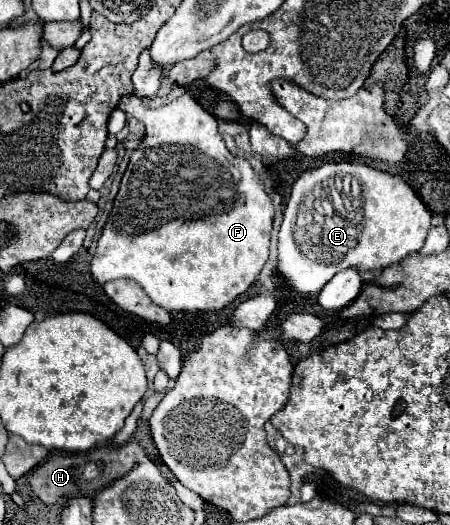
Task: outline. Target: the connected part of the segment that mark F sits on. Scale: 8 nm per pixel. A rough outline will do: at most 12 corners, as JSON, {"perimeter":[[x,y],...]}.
{"perimeter":[[184,92],[146,124],[90,262],[168,312],[268,260],[248,160]]}

